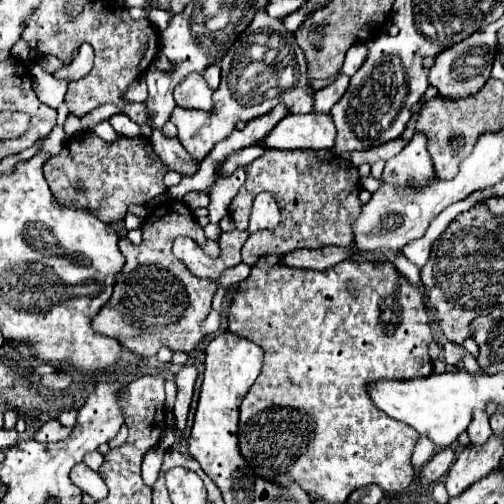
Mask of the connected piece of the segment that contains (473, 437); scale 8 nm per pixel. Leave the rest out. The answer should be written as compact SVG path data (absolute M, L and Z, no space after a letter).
M476 410L470 426L468 426L468 436L472 444L484 444L492 434L492 428L488 424L488 414L484 410Z

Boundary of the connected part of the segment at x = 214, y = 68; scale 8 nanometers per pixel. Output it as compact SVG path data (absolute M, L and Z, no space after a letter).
M219 63L212 64L208 70L204 70L204 80L208 82L210 90L216 90L221 81L221 67Z

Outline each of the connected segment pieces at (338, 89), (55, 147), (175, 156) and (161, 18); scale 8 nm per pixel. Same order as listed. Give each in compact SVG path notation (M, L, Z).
M340 76L334 84L322 88L316 92L316 102L312 106L312 112L330 112L330 108L342 98L344 90L348 88L350 78L348 76Z
M56 126L56 128L50 132L48 140L44 142L42 150L50 150L50 154L54 156L54 154L58 154L58 152L62 150L64 142L66 142L66 134L64 134L64 128L62 128L62 126Z
M154 128L150 142L160 160L168 166L168 170L178 172L180 176L192 176L196 172L198 162L192 160L192 156L184 150L184 146L176 138L166 138L158 128Z
M150 6L148 19L160 32L168 27L172 16L173 15L171 12L166 12L166 10L161 10L155 6Z

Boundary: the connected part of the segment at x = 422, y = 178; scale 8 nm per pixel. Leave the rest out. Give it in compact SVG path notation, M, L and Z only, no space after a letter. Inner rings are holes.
M414 134L408 146L386 162L382 172L382 182L388 184L408 184L408 186L428 186L434 182L434 168L426 152L424 134Z

